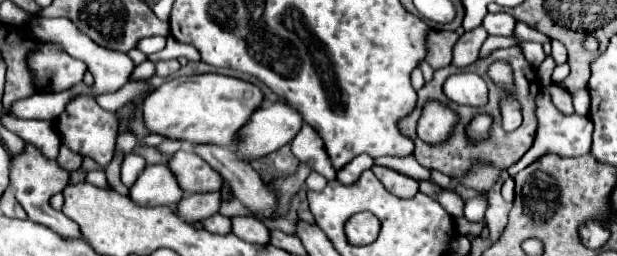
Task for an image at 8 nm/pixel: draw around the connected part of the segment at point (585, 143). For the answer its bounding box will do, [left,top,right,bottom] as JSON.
[507,86,594,176]

